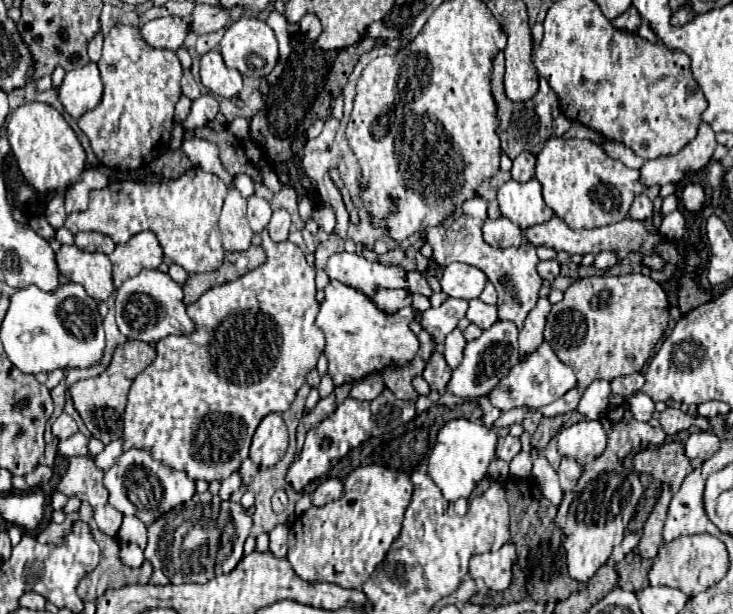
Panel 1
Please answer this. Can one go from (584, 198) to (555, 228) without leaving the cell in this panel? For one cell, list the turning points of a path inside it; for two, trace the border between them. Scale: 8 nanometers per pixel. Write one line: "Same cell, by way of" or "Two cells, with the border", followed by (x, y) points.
Two cells, with the border (554, 215), (561, 218), (573, 230), (605, 227), (609, 226), (609, 224), (616, 224), (628, 217)

